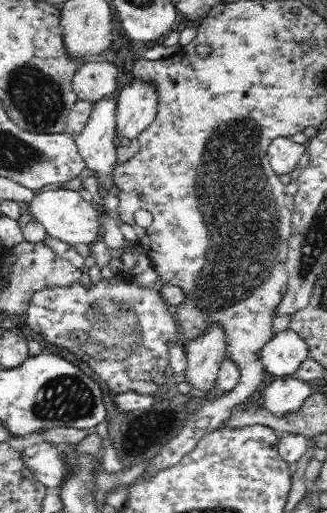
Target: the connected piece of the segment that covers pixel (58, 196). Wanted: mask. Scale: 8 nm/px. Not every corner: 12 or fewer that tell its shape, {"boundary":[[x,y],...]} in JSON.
{"boundary":[[47,188],[25,205],[70,246],[101,238],[99,210],[78,190]]}

